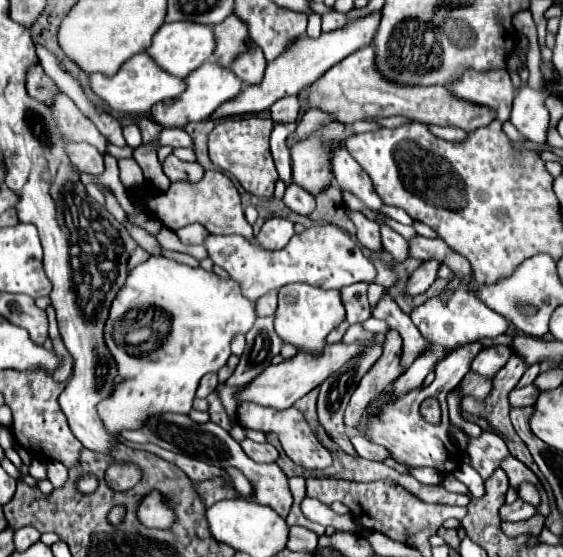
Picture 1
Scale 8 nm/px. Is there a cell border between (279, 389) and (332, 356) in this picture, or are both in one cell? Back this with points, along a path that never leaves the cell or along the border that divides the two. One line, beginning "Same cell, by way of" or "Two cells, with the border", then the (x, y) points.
Same cell, by way of (307, 374)

